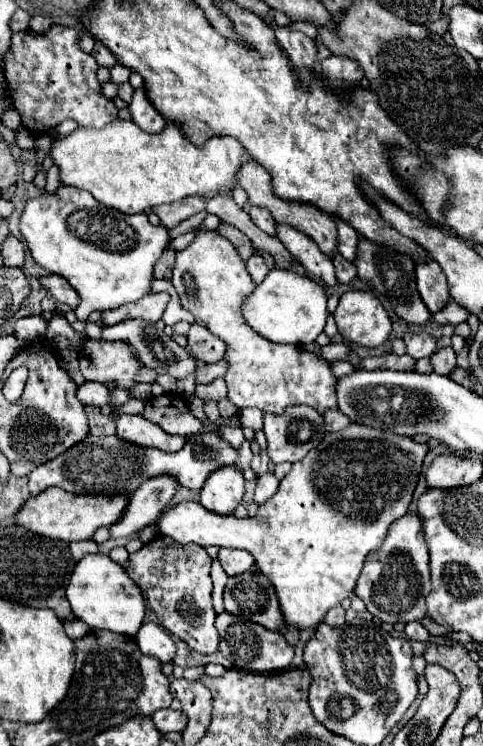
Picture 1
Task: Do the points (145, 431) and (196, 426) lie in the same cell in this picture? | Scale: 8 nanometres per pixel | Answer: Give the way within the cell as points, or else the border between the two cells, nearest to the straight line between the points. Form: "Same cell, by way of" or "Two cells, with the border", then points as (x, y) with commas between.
Two cells, with the border (141, 415), (143, 416), (143, 418), (146, 418), (147, 420), (154, 422), (157, 426), (160, 426), (167, 434), (184, 436), (187, 438)

